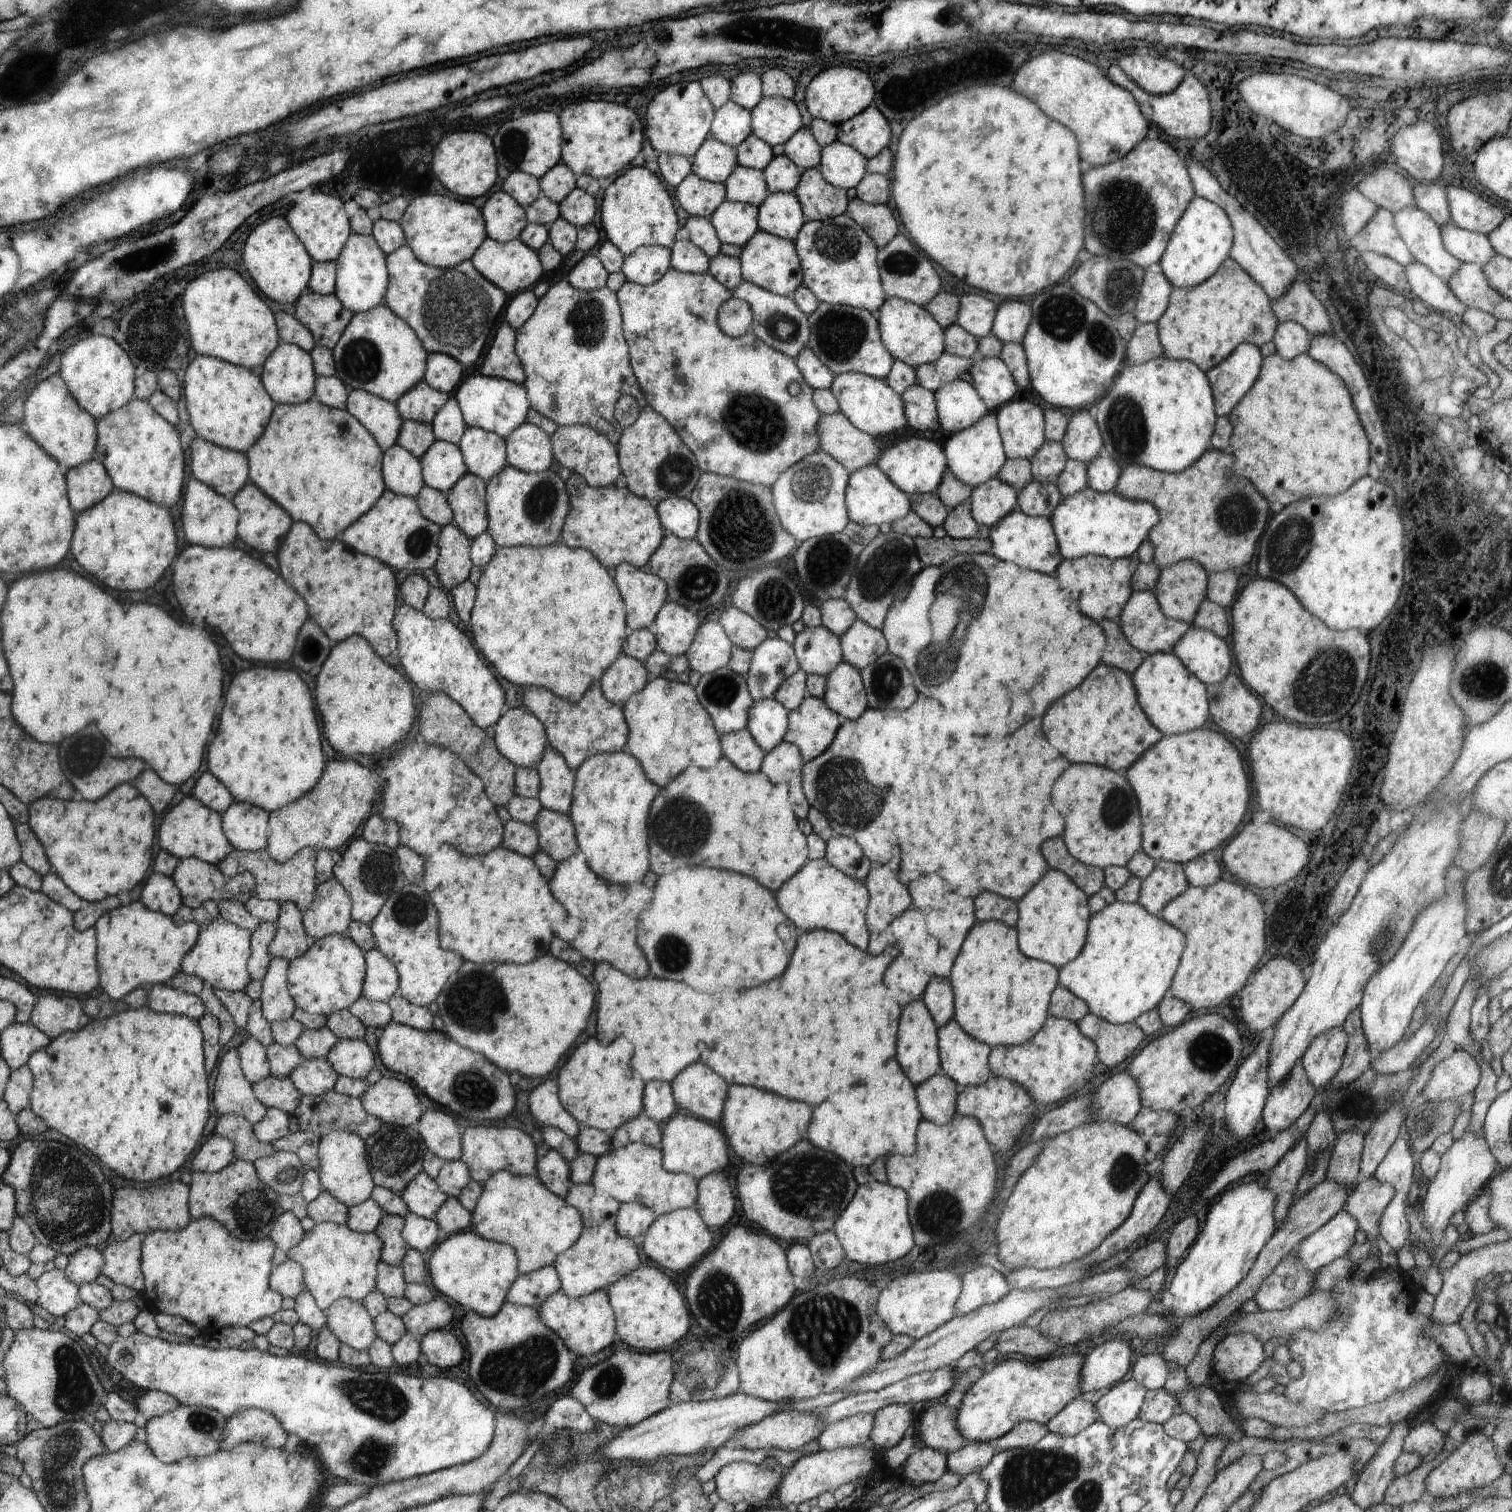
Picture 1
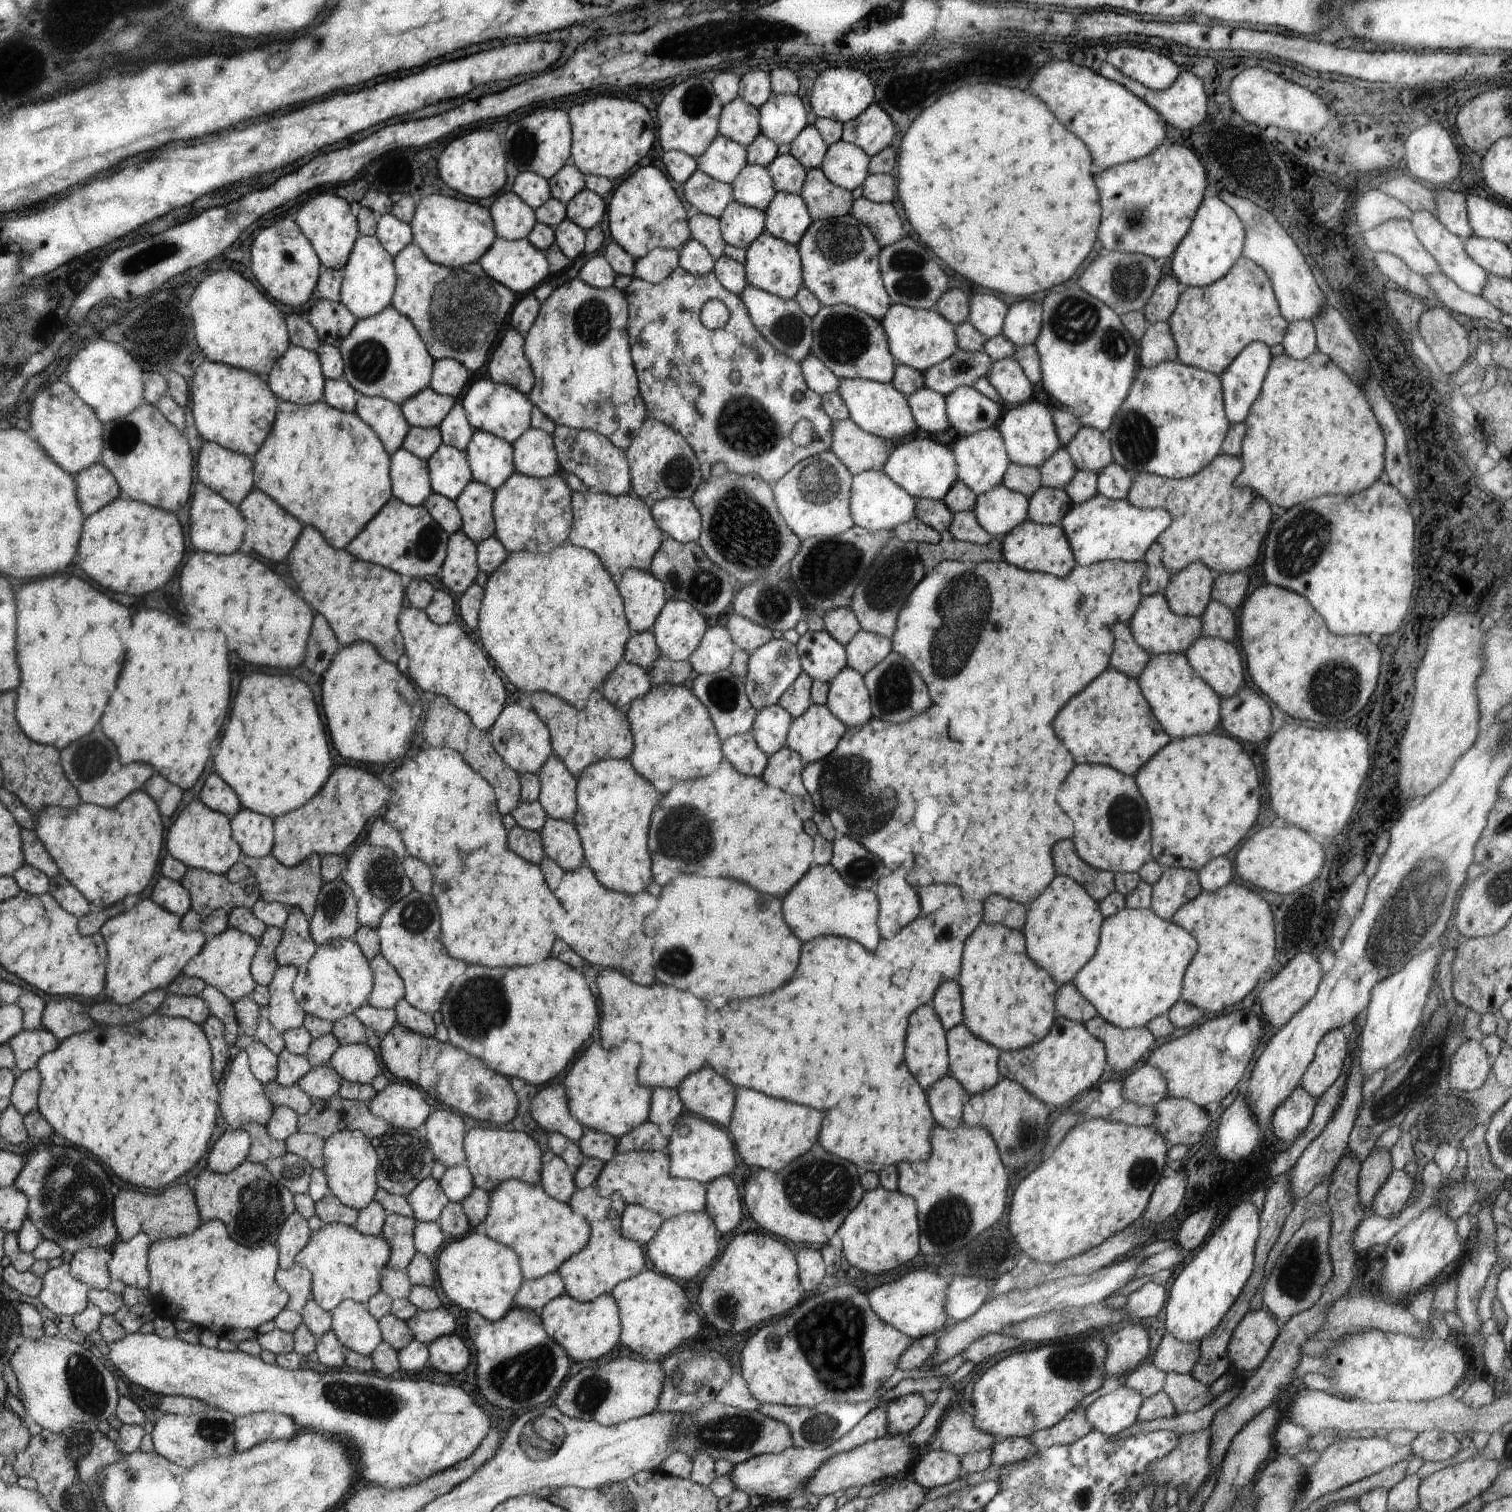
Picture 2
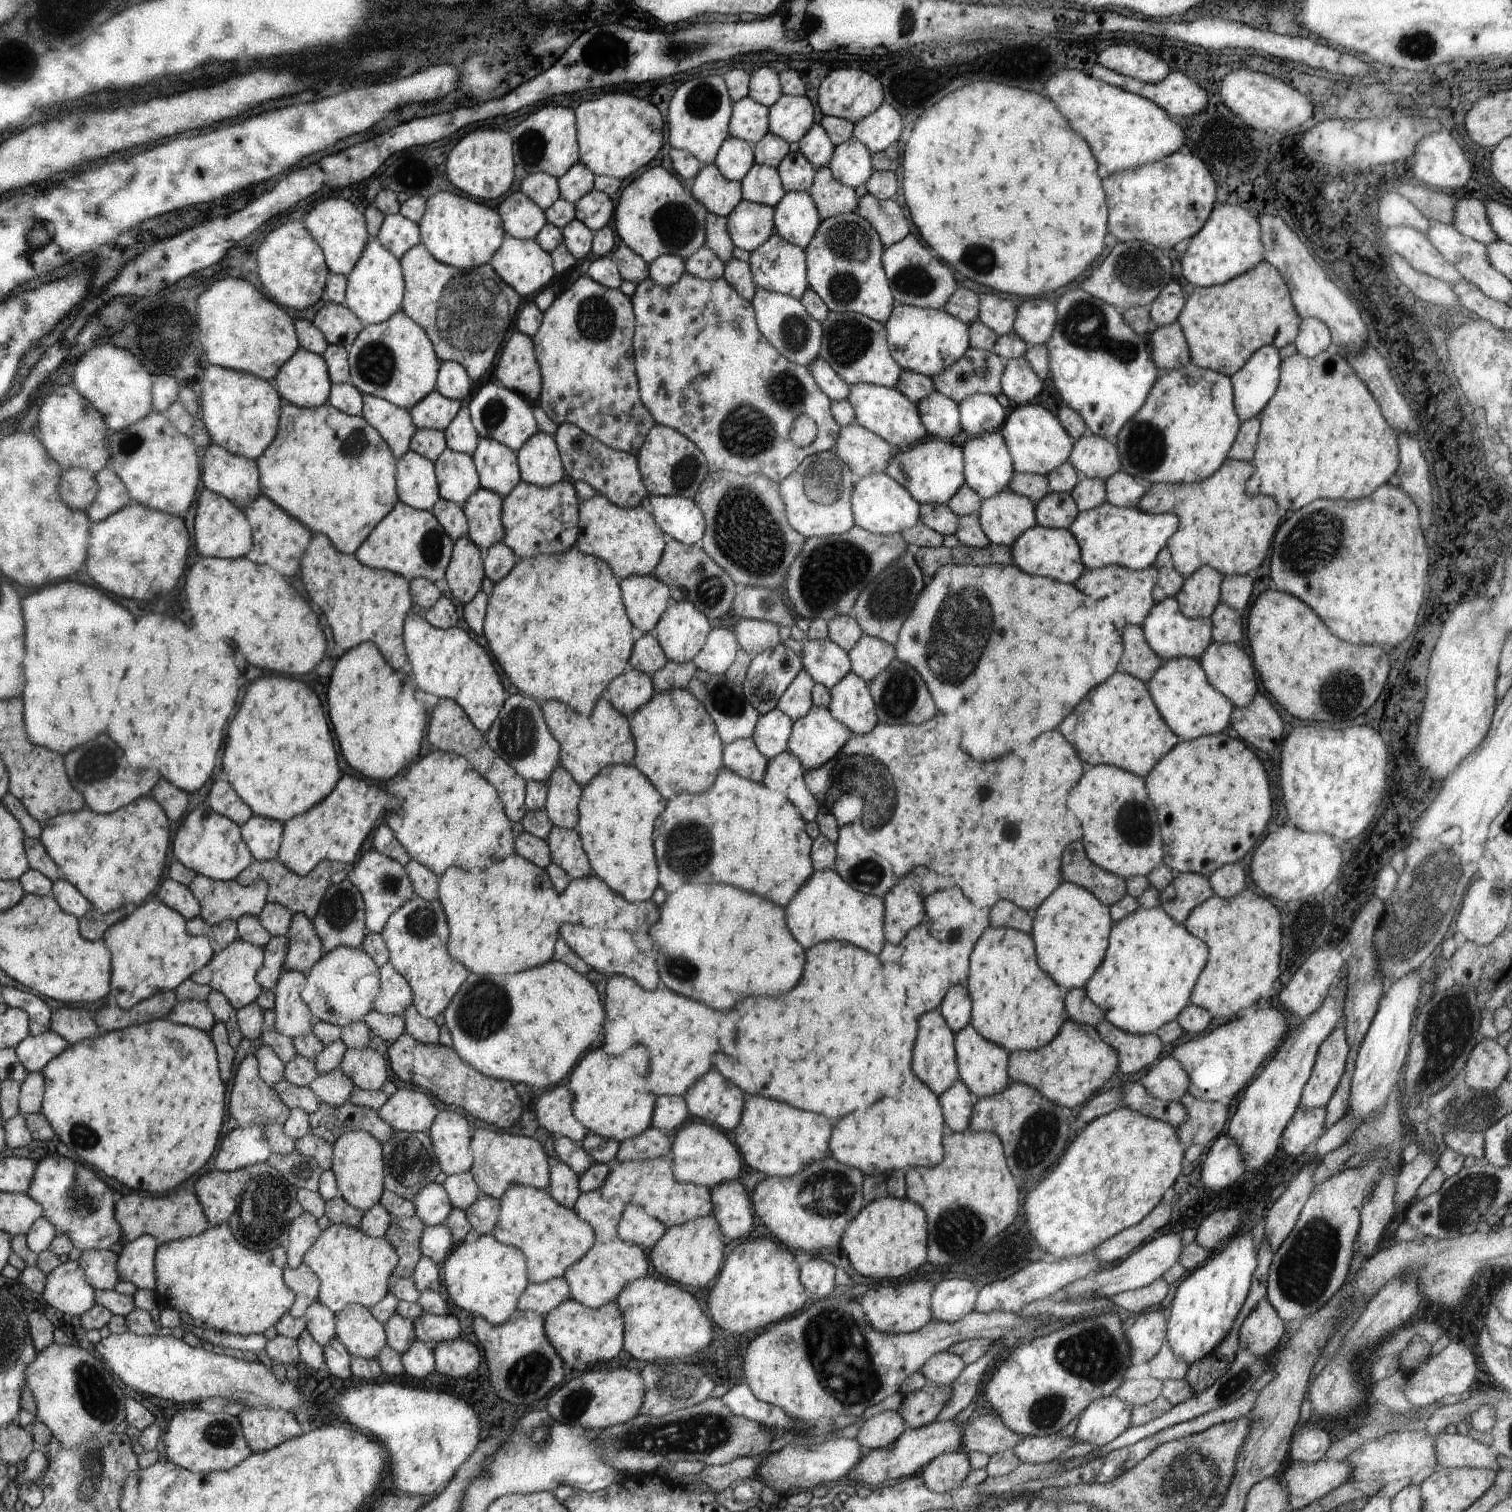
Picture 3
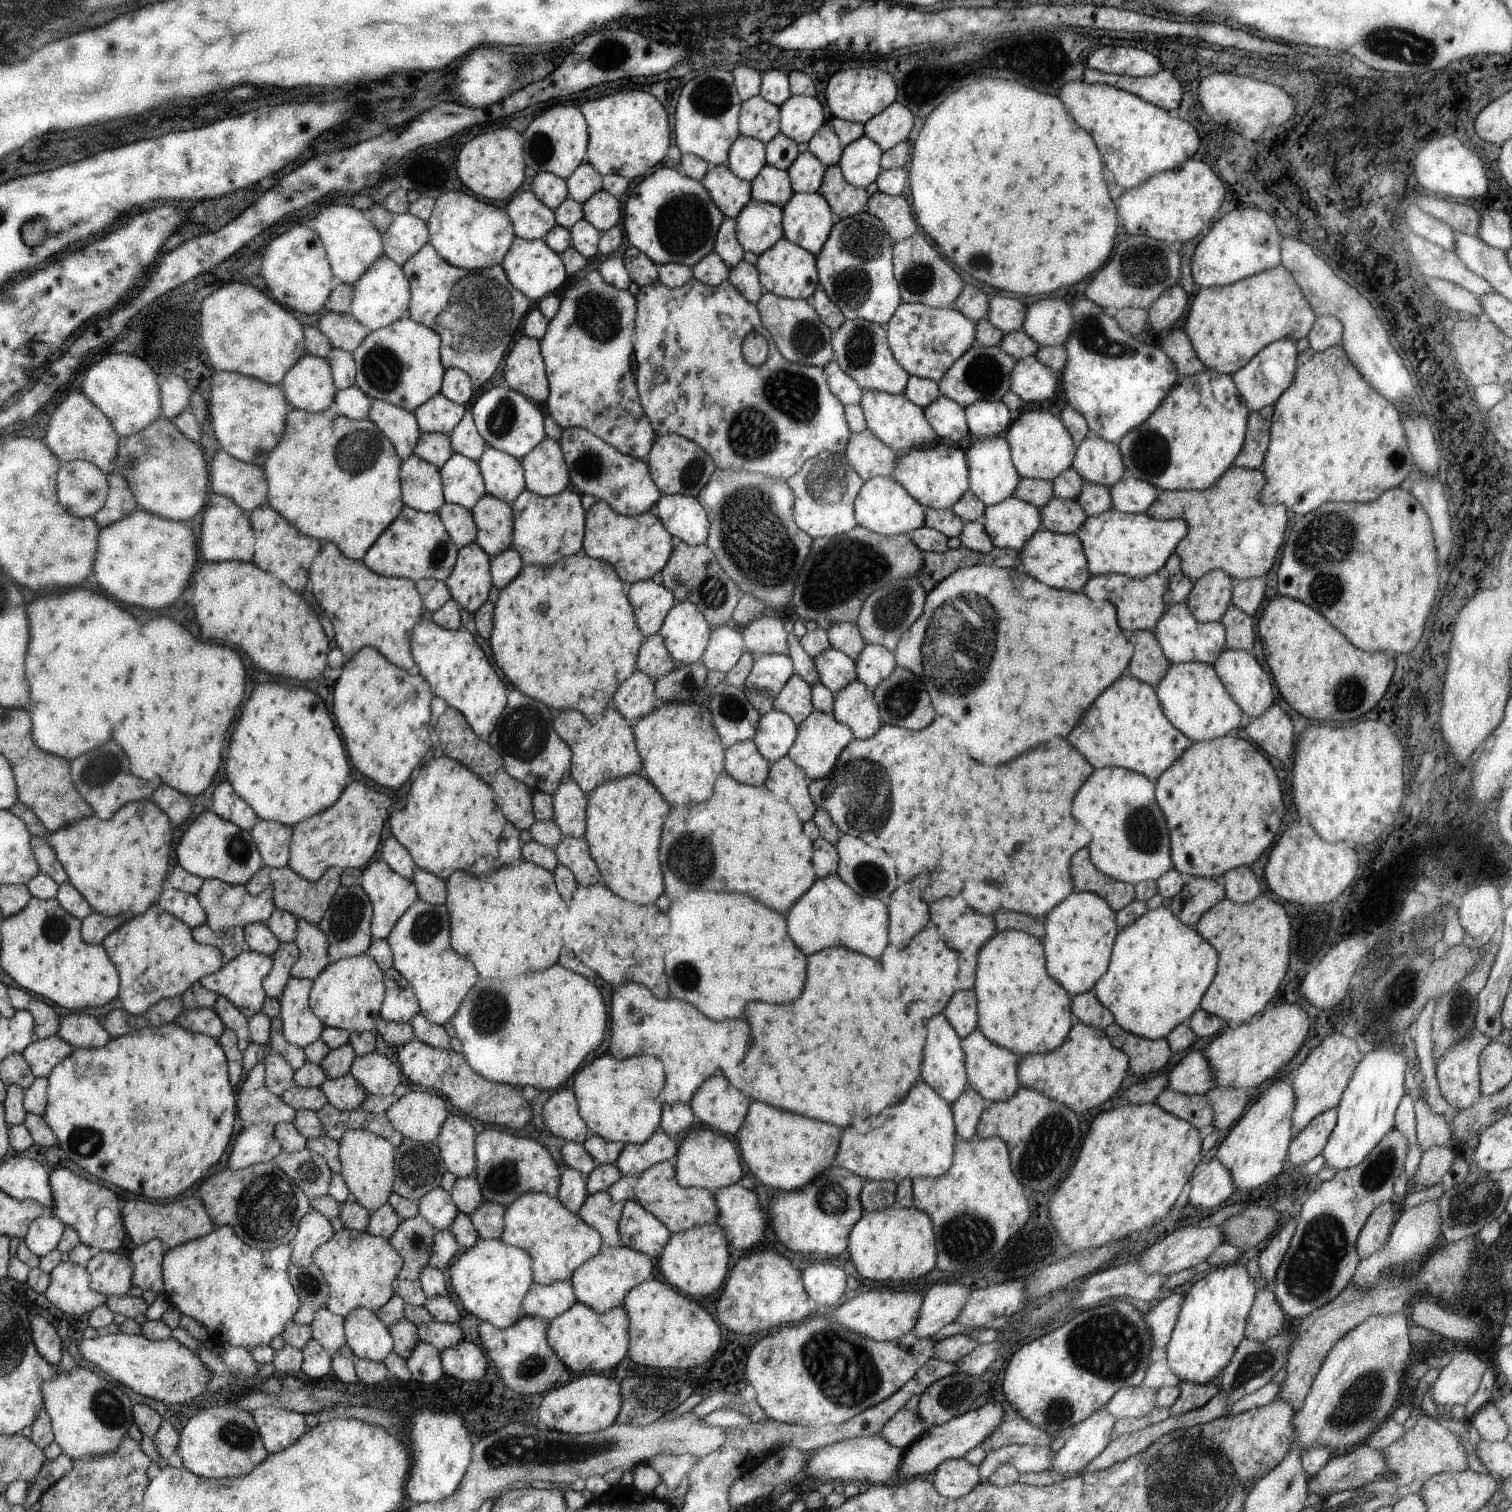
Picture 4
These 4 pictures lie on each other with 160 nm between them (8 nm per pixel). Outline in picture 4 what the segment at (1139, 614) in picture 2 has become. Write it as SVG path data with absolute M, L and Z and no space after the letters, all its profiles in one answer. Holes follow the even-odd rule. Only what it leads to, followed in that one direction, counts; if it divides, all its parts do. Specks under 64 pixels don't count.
M1184 601L1167 605L1158 624L1151 631L1171 663L1199 662L1212 665L1218 655L1227 648L1225 626L1220 621L1198 622Z

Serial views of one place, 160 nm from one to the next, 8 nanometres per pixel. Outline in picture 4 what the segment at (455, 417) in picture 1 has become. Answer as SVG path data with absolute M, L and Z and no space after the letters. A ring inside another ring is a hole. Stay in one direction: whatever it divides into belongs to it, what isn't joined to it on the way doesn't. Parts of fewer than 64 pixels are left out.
M466 411L462 420L449 432L453 452L466 455L476 462L482 456L485 446L488 444L476 428L472 411Z

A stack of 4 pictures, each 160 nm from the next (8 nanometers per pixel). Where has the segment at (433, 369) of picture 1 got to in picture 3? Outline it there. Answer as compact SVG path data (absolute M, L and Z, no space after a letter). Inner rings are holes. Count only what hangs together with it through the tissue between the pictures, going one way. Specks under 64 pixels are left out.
M441 361L437 376L437 391L447 399L462 401L472 394L475 381L456 361Z

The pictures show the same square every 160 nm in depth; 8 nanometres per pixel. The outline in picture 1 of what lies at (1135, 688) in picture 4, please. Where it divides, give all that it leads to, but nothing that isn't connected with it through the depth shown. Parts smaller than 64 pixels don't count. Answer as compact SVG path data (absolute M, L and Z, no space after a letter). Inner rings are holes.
M1109 665L1094 668L1080 686L1058 698L1044 714L1042 730L1066 760L1096 764L1116 772L1128 770L1134 760L1162 738L1162 732L1140 708L1131 676Z

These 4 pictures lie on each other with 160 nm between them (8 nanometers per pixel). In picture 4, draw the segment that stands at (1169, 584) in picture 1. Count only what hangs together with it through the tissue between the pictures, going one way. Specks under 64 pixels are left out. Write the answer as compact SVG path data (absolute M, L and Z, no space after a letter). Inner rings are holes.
M1222 570L1203 574L1194 582L1189 596L1185 598L1192 616L1201 623L1220 621L1231 605L1231 590L1235 583L1236 580Z

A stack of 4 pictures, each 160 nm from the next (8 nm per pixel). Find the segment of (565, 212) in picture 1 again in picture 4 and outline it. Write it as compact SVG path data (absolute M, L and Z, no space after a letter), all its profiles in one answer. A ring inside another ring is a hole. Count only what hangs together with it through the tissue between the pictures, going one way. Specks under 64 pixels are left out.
M604 188L584 202L582 208L583 219L593 223L602 232L612 229L622 218L622 206L618 198L614 198L614 195Z

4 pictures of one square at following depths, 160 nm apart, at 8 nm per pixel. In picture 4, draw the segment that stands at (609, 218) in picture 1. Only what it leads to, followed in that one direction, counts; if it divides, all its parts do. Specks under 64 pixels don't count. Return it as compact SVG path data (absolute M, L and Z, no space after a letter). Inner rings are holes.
M660 168L638 182L625 206L624 234L630 247L643 252L657 265L678 263L691 268L713 251L725 215L710 198L702 182L682 176L675 168Z

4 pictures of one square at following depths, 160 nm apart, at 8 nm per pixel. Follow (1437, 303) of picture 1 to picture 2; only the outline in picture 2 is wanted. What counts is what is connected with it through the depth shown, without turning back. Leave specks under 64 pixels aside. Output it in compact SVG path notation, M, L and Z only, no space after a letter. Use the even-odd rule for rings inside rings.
M1444 273L1428 275L1427 283L1433 289L1435 300L1440 300L1448 310L1464 314L1474 320L1499 320L1501 310L1486 302L1481 295L1471 295L1452 282Z

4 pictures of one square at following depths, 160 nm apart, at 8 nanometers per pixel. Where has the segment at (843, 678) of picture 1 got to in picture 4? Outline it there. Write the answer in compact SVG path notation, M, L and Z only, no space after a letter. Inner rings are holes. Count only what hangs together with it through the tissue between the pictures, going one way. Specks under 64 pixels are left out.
M860 679L846 685L844 689L835 693L833 711L831 712L838 722L845 723L852 728L853 734L858 739L873 737L881 728L880 711L876 702L873 688L869 688Z

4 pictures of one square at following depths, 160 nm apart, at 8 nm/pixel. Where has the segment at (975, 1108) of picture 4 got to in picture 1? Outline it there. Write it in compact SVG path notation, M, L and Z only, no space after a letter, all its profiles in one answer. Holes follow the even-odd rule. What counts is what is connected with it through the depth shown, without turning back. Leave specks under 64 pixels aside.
M943 1072L934 1074L926 1082L916 1085L916 1098L926 1121L946 1125L958 1112L959 1094L962 1088Z

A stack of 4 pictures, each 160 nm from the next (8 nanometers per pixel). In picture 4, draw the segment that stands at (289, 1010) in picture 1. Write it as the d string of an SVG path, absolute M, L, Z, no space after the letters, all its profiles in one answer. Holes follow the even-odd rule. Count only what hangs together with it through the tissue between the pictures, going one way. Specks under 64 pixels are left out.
M290 977L280 998L282 1034L291 1043L304 1048L315 1043L326 1027L308 1004L313 981Z

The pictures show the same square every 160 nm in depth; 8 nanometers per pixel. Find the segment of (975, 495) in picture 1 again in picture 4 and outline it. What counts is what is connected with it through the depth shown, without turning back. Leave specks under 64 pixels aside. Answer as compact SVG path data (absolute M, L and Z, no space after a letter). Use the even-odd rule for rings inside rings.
M1014 496L988 505L981 521L993 546L999 549L1020 551L1024 543L1042 529L1039 509Z

